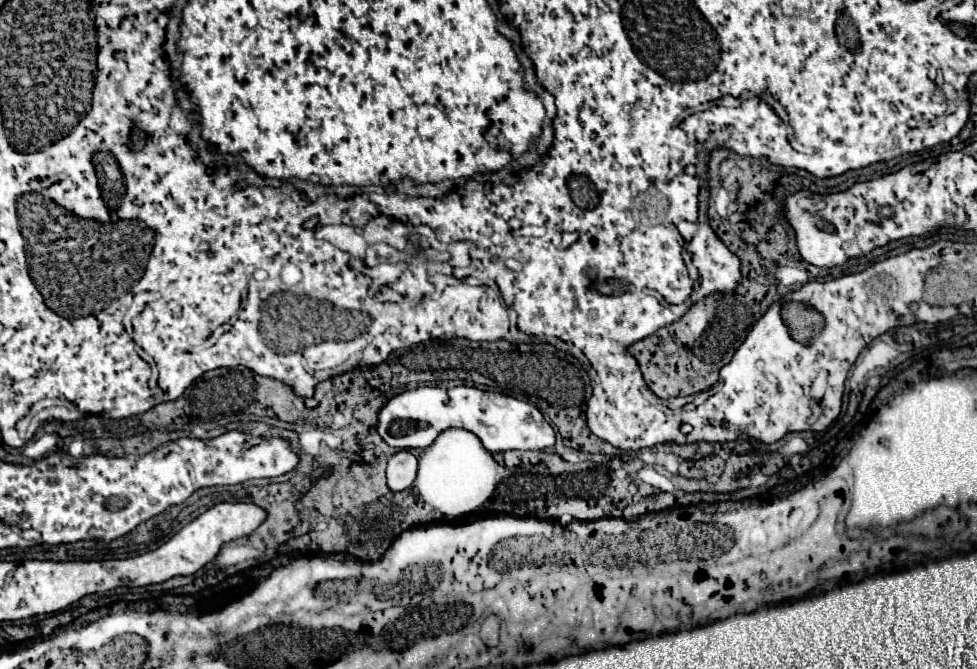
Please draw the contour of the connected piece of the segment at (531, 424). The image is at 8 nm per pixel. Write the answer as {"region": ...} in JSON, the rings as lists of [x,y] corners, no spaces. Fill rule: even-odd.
{"region":[[[418,387],[392,397],[378,415],[380,437],[396,449],[424,449],[450,427],[460,427],[472,431],[488,451],[508,451],[508,449],[546,449],[554,445],[554,431],[542,417],[542,413],[514,397],[502,393],[480,391],[476,387]]]}

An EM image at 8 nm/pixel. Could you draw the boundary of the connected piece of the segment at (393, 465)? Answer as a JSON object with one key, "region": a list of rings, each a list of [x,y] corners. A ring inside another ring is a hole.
{"region":[[[398,451],[390,457],[388,461],[388,469],[386,469],[386,477],[388,477],[388,487],[392,491],[404,491],[408,489],[414,479],[416,479],[416,471],[418,471],[418,461],[410,451]]]}

